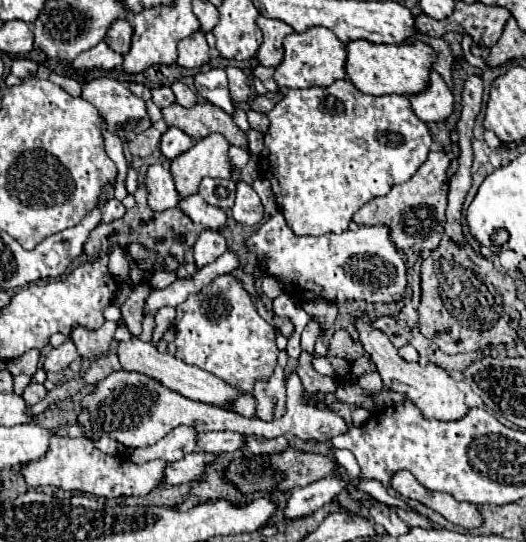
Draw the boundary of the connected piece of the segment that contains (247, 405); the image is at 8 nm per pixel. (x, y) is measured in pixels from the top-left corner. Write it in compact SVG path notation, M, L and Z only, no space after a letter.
M242 395L234 405L230 405L228 409L234 409L234 411L238 411L240 415L244 415L244 417L250 417L250 411L256 411L256 399L252 397L252 395Z

